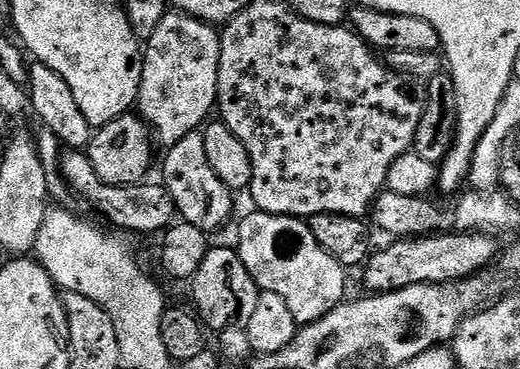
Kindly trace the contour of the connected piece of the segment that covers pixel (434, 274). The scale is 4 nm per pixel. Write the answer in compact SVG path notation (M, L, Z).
M454 232L394 240L383 251L374 252L366 262L363 272L367 289L380 293L397 291L412 284L450 283L472 278L500 256L501 244L496 239L486 232Z

